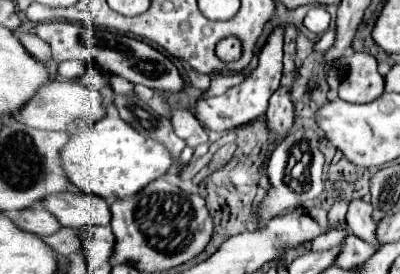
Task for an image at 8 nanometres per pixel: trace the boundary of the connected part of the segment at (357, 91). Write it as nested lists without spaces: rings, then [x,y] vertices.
[[[360,51],[332,63],[326,81],[348,103],[370,103],[384,91],[384,79],[376,69],[376,59]]]

